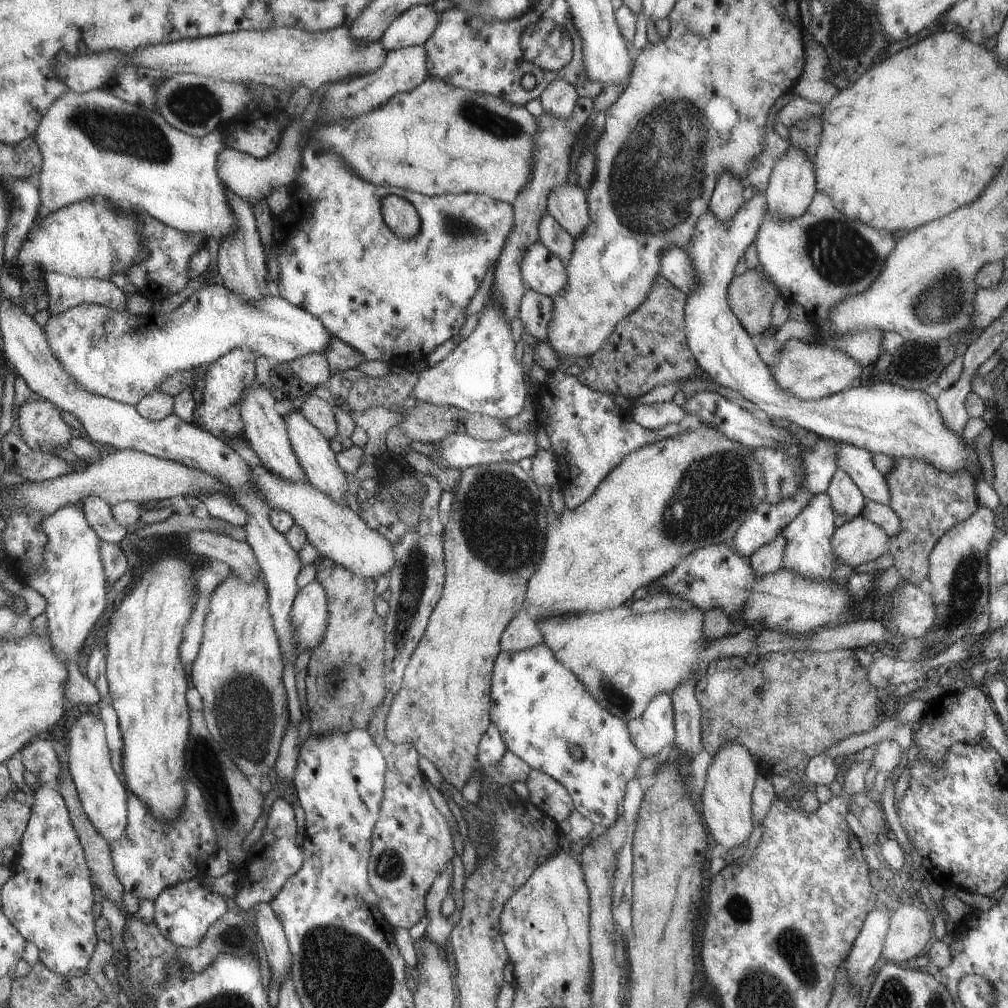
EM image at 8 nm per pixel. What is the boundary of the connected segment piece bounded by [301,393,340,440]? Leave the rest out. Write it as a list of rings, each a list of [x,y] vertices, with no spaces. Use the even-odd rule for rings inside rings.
[[[313,393],[305,397],[304,403],[301,406],[302,414],[309,418],[314,426],[321,430],[321,433],[326,438],[338,439],[338,430],[340,427],[337,425],[337,406],[332,406],[327,400],[319,398]]]

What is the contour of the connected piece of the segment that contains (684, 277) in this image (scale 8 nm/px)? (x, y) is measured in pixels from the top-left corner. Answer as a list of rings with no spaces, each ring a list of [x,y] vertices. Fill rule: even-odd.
[[[673,247],[663,257],[660,276],[669,279],[686,296],[694,290],[694,268],[692,258],[680,247]]]

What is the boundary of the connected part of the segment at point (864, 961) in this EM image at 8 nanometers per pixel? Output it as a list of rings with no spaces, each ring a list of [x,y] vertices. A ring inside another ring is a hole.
[[[887,909],[871,910],[866,917],[863,929],[844,961],[844,970],[848,970],[850,978],[854,978],[854,986],[865,984],[872,967],[881,957],[890,917],[891,912]]]

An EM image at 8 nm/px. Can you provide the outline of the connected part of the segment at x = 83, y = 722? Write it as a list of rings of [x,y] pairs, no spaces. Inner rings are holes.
[[[84,712],[76,715],[68,732],[69,764],[73,772],[84,810],[90,816],[100,834],[111,843],[126,836],[126,783],[116,772],[109,733],[105,722],[96,713]]]

